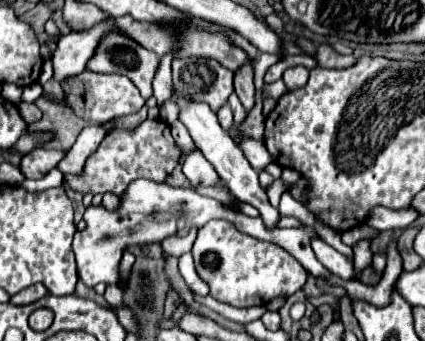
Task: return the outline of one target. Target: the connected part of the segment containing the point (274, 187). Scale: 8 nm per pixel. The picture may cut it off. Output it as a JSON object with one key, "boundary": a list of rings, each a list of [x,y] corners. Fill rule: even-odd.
{"boundary":[[[279,179],[274,180],[272,184],[266,188],[266,194],[273,207],[278,207],[281,194],[284,192],[284,190],[285,186]]]}

